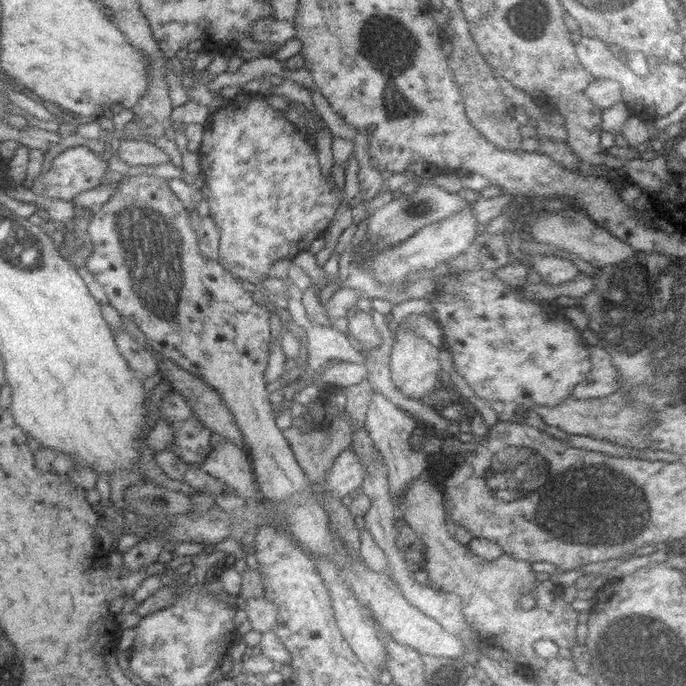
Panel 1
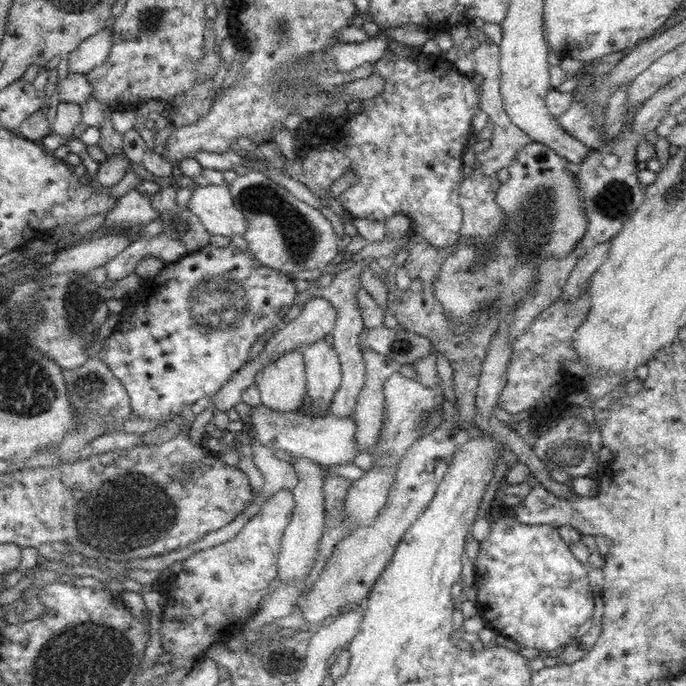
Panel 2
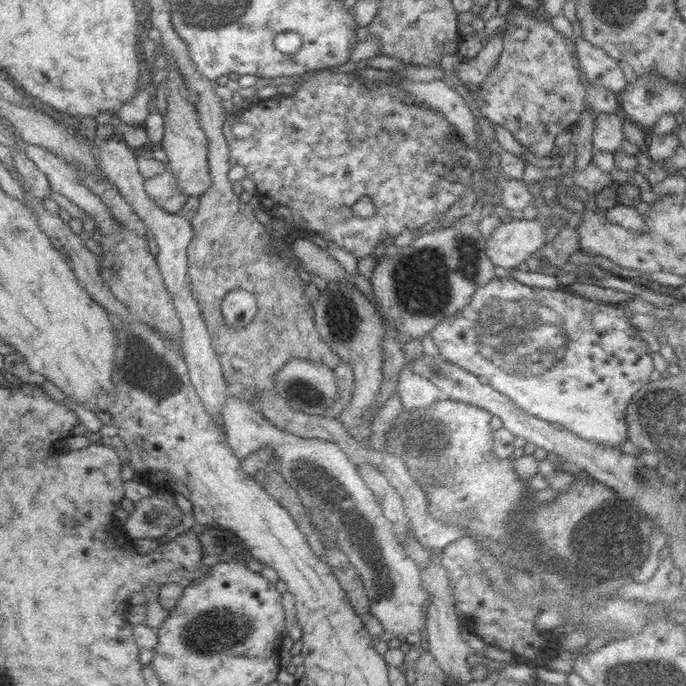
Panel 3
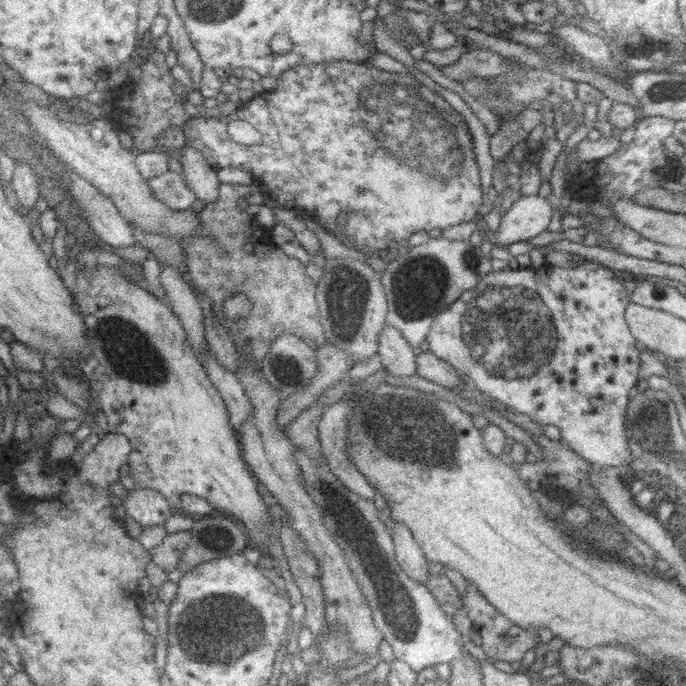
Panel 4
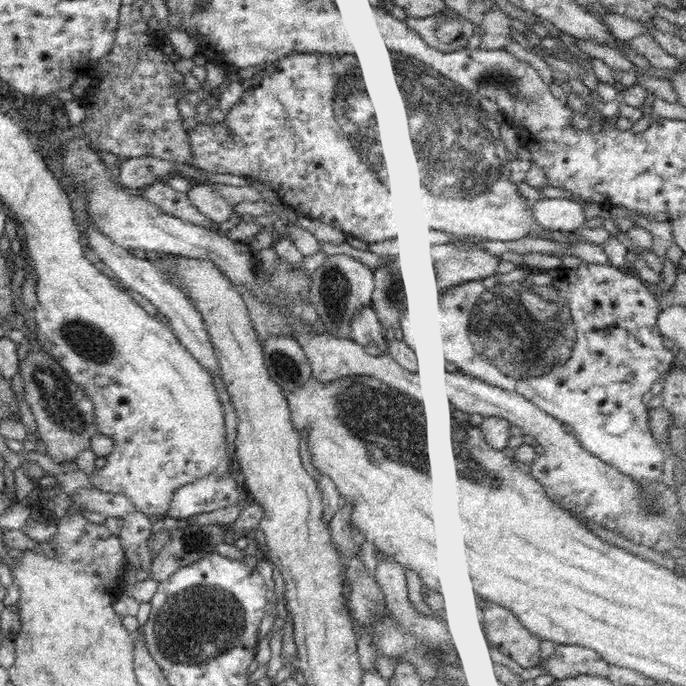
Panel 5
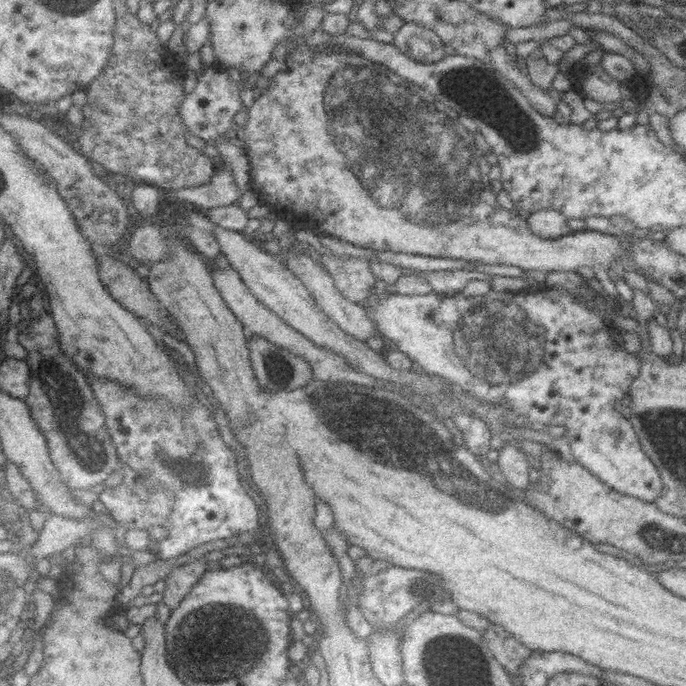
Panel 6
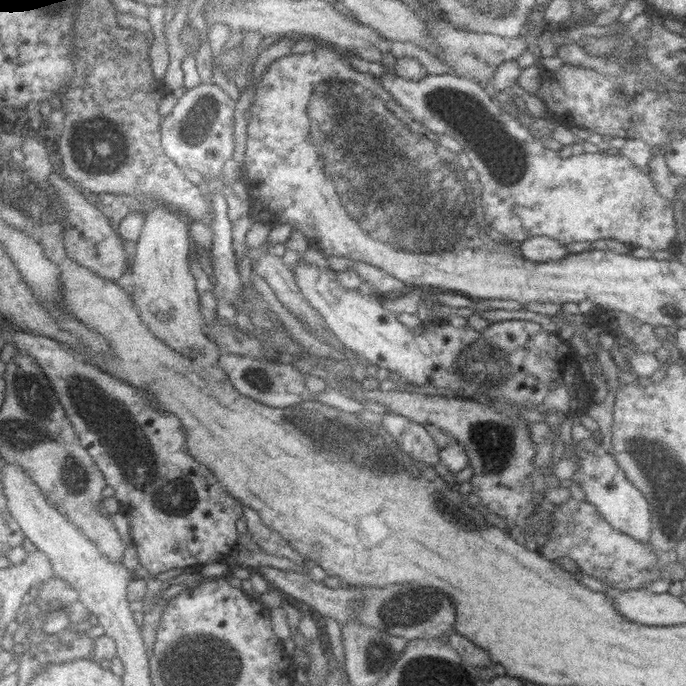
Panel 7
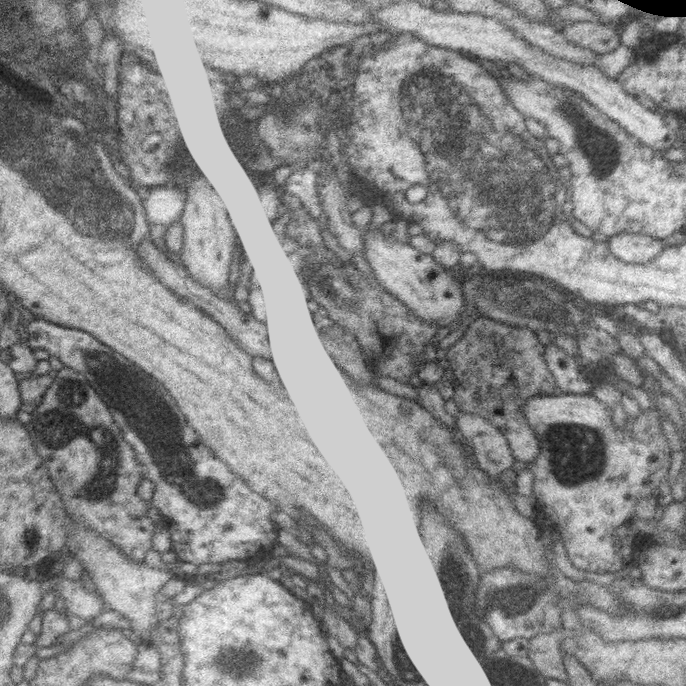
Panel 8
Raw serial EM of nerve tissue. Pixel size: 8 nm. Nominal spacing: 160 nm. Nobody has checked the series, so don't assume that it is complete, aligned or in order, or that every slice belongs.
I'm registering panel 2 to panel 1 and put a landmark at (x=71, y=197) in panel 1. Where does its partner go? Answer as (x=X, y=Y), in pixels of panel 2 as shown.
(x=613, y=150)

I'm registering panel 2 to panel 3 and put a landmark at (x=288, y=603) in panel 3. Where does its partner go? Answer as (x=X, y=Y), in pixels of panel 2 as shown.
(x=461, y=551)

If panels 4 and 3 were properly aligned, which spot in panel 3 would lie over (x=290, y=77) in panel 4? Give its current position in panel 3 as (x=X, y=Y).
(x=297, y=78)

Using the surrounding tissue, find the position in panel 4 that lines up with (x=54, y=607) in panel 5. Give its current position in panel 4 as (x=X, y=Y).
(x=67, y=606)

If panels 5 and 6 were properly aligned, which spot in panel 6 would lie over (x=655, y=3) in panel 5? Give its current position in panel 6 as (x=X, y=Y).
(x=623, y=10)

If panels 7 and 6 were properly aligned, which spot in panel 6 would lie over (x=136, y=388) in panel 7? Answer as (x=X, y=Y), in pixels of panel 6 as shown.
(x=152, y=367)

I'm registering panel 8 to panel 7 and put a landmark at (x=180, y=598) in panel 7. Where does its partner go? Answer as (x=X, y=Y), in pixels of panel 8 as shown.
(x=220, y=592)

